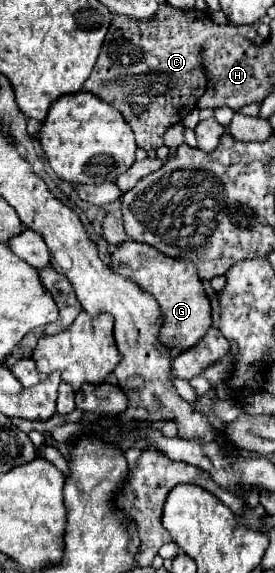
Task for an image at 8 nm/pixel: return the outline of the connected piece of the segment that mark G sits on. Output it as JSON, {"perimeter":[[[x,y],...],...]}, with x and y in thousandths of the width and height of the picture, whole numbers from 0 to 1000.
{"perimeter":[[[469,415],[425,426],[396,450],[404,475],[484,489],[520,510],[542,510],[571,524],[585,538],[578,597],[593,604],[680,611],[753,579],[753,572],[767,569],[767,534],[745,503],[716,482],[716,468],[702,468],[702,461],[673,461],[665,454],[607,454],[556,429]]]}

